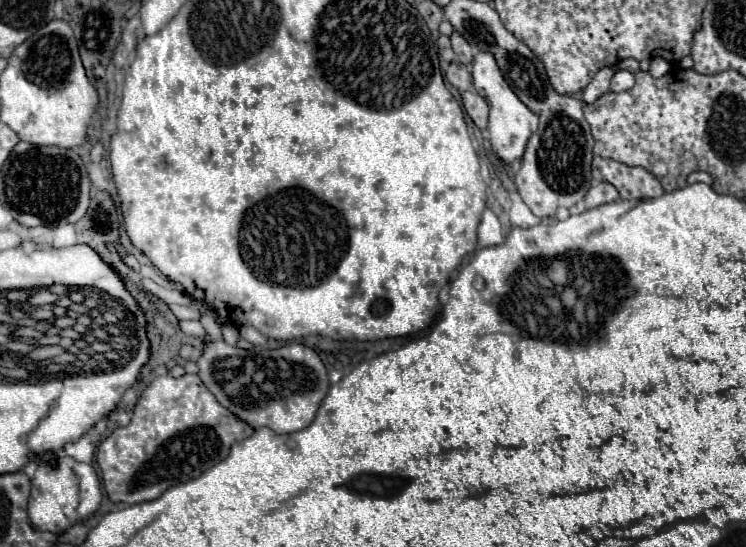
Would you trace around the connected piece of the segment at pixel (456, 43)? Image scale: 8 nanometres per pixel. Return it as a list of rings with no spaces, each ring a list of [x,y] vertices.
[[[455,31],[451,35],[451,45],[453,45],[453,51],[455,51],[455,55],[457,55],[457,59],[461,63],[469,65],[473,61],[473,49],[471,49],[471,45],[463,37],[459,37],[459,33],[455,33]]]

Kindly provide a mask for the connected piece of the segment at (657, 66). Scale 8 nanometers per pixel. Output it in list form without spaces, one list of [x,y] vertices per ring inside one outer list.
[[[653,57],[653,59],[651,59],[649,73],[651,73],[653,77],[663,77],[665,73],[669,73],[669,69],[671,69],[671,63],[665,61],[663,57]]]

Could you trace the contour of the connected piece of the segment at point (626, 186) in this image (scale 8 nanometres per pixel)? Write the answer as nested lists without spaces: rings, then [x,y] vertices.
[[[595,157],[591,167],[595,181],[607,181],[617,187],[621,199],[649,199],[663,195],[661,181],[643,167],[629,167],[615,159]]]

